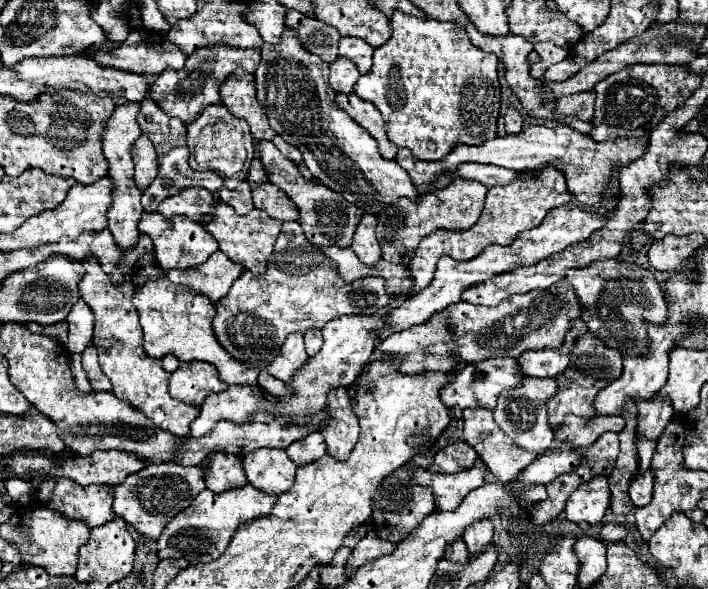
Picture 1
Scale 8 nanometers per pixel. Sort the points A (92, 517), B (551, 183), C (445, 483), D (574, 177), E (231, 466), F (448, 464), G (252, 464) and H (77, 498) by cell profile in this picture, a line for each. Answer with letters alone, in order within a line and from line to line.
A H
B
C
D
E
F
G

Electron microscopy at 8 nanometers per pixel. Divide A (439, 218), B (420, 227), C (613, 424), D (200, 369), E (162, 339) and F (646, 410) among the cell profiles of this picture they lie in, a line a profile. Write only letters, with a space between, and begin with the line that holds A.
A B
C
D
E
F

